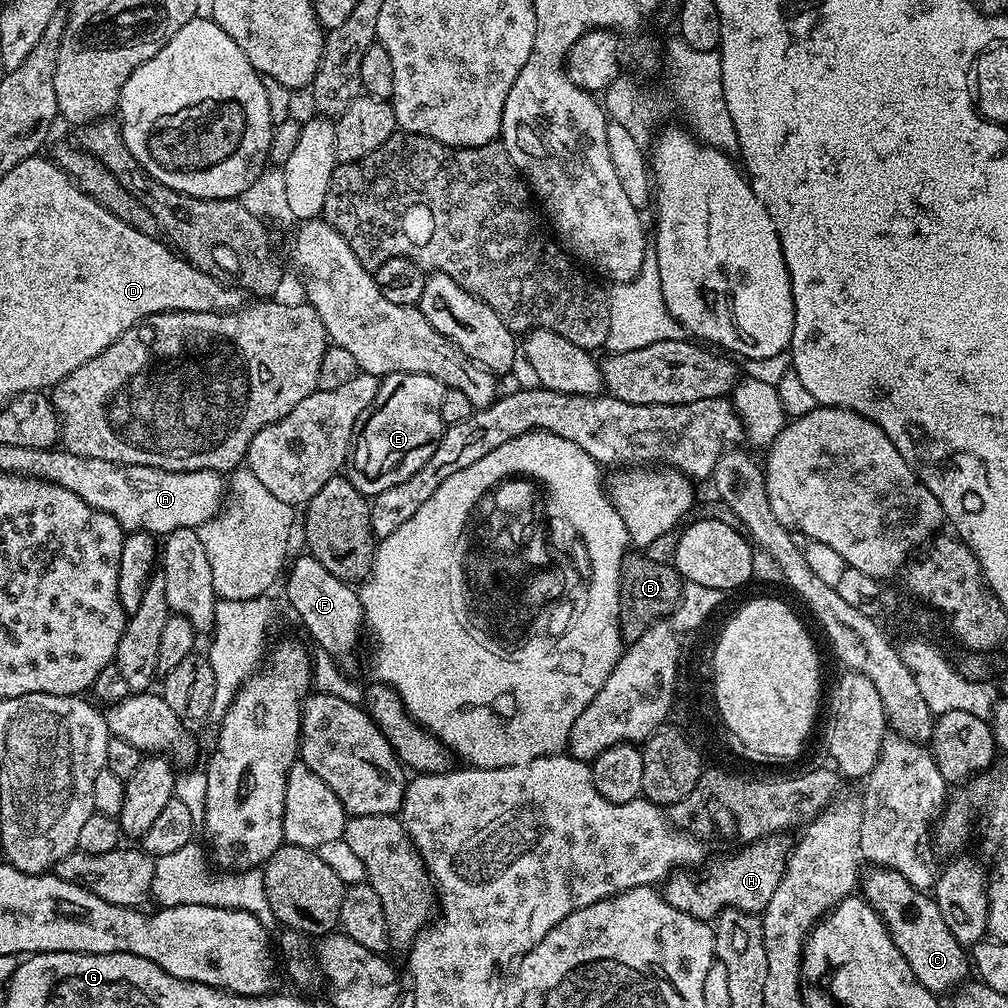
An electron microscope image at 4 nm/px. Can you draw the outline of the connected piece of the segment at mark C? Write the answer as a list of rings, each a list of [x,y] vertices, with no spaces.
[[[889,868],[871,869],[872,873],[862,880],[862,895],[868,904],[880,915],[882,922],[894,946],[910,962],[910,970],[914,970],[914,978],[922,982],[926,990],[934,994],[951,993],[957,986],[965,983],[970,972],[970,960],[966,948],[950,934],[949,927],[942,920],[942,913],[933,897],[927,891],[910,886],[902,874]]]

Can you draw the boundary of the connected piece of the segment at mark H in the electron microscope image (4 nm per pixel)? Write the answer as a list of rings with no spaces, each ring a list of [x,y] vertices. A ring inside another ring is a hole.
[[[779,835],[766,836],[743,845],[741,852],[716,860],[708,872],[700,870],[677,870],[663,881],[662,891],[670,906],[678,906],[686,914],[705,922],[715,921],[727,908],[740,908],[743,912],[763,913],[770,902],[778,882],[782,882],[784,865],[788,862],[789,841]]]

